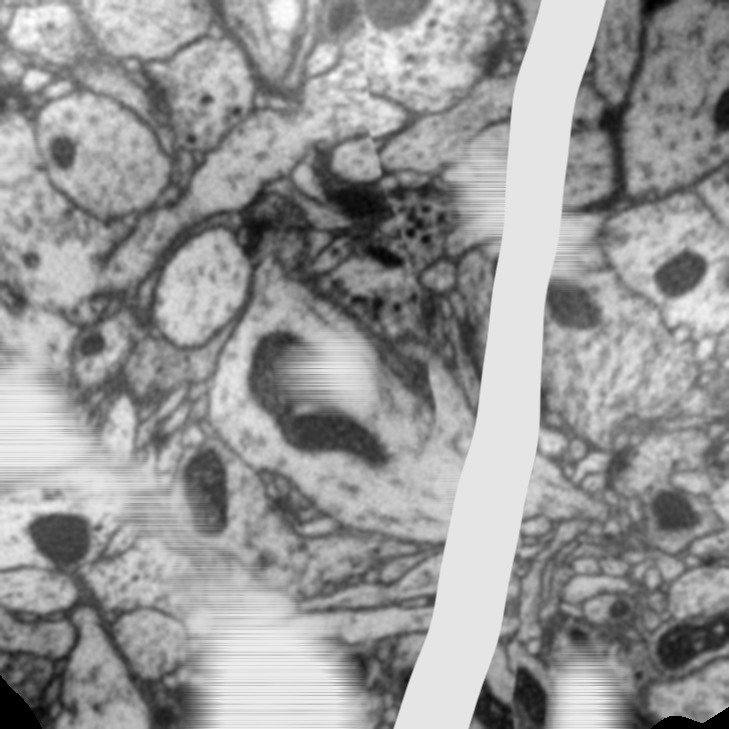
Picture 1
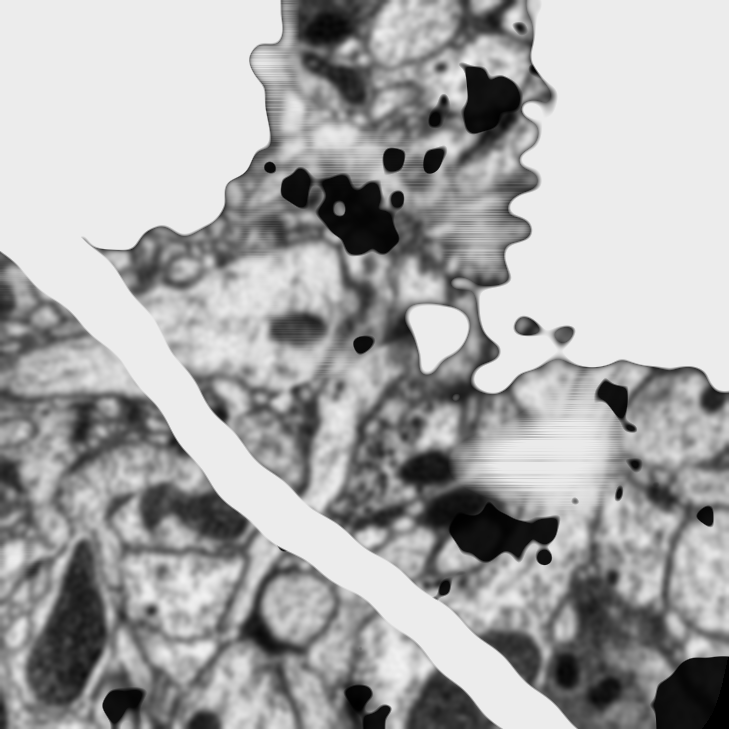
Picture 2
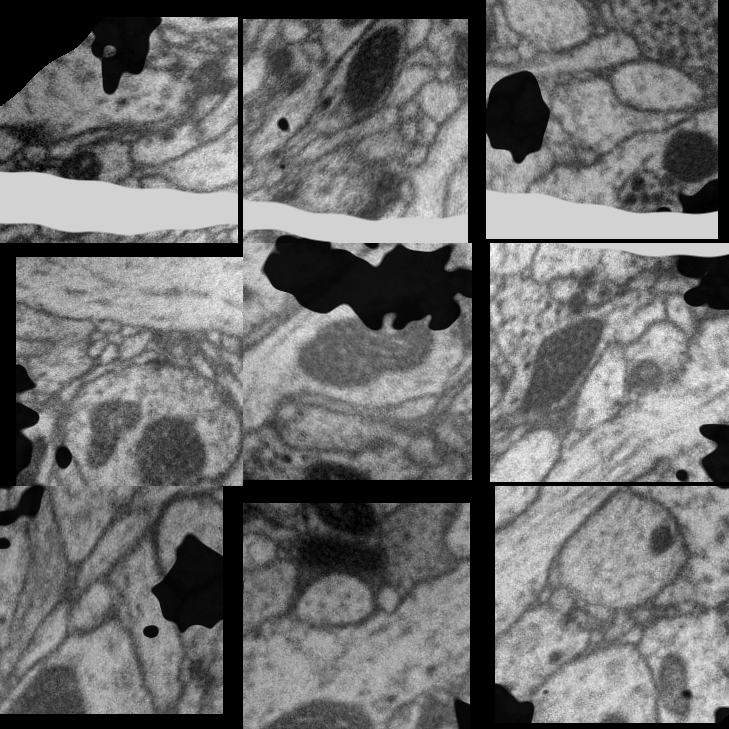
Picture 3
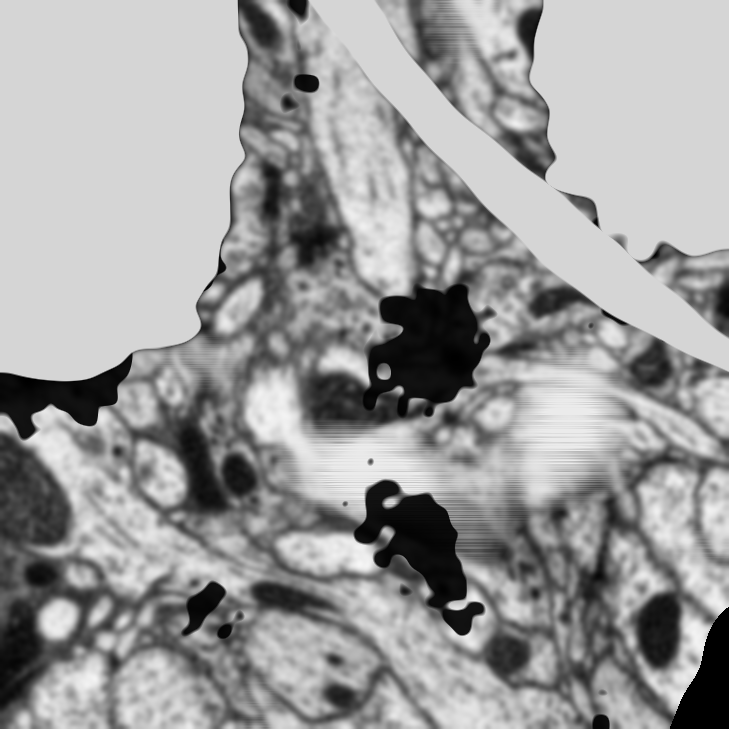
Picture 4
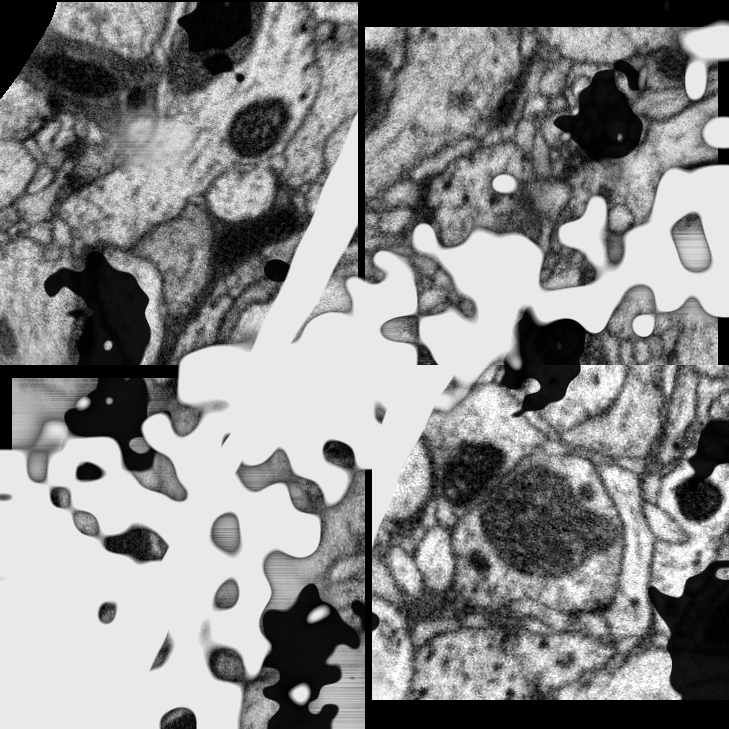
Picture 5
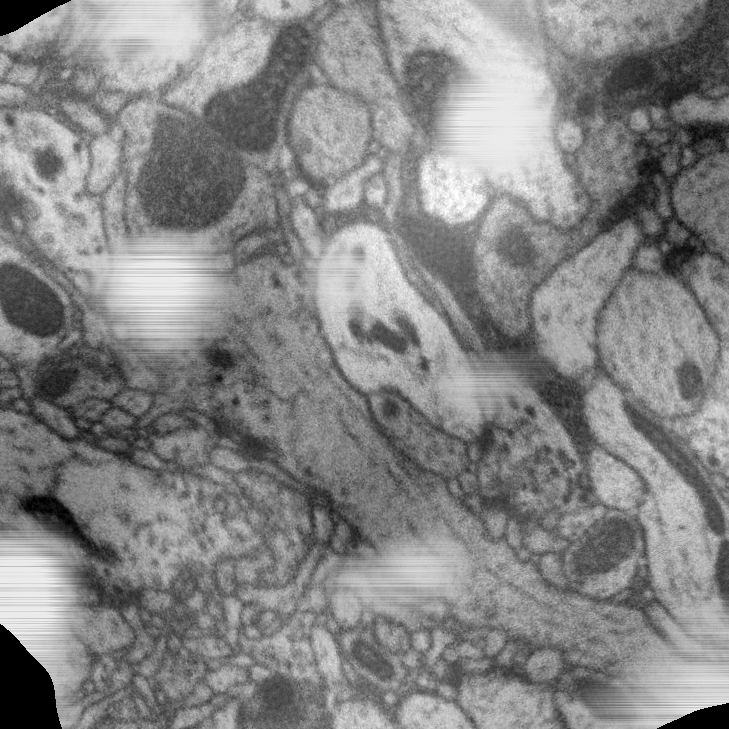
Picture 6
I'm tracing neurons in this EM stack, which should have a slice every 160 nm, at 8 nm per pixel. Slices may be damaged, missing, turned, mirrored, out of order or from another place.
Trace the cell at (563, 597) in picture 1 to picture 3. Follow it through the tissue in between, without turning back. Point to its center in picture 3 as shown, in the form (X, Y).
(154, 149)

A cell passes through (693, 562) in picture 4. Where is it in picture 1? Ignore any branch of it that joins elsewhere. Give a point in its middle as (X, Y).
(145, 573)

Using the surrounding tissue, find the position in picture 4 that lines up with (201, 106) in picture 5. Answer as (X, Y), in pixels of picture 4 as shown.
(67, 500)

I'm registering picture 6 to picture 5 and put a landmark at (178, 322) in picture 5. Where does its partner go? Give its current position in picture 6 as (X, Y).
(507, 346)

